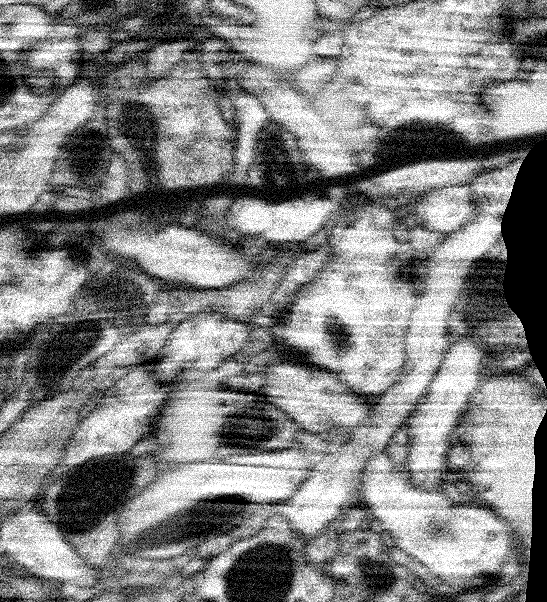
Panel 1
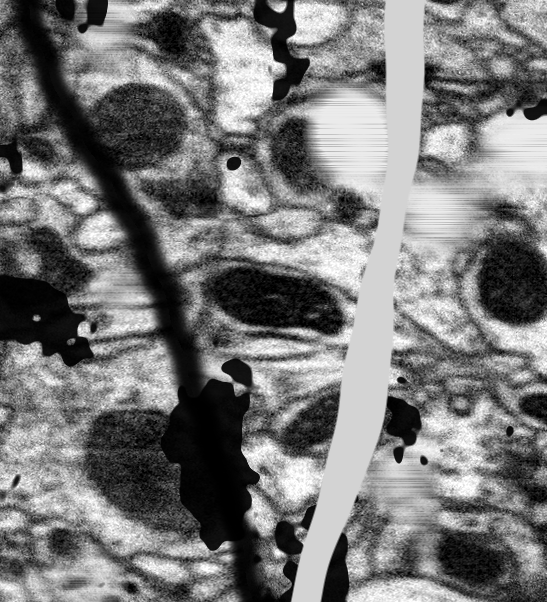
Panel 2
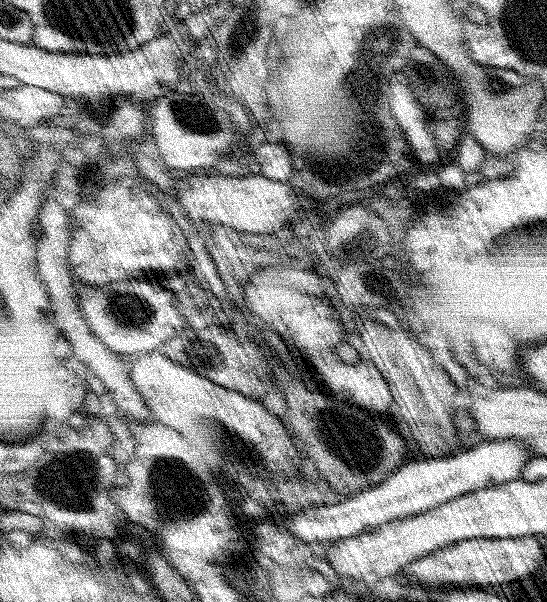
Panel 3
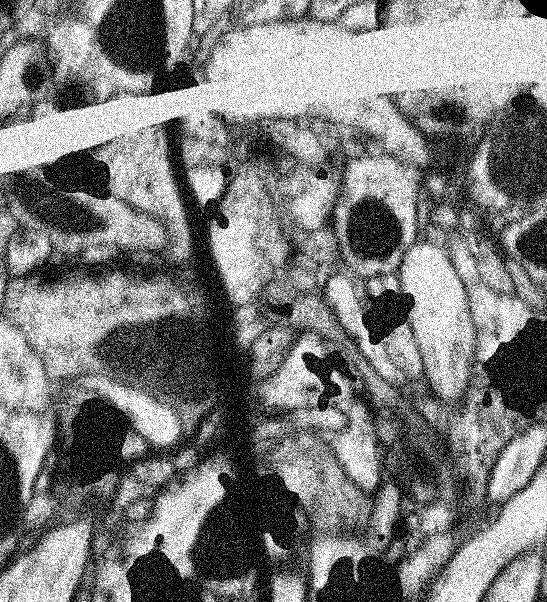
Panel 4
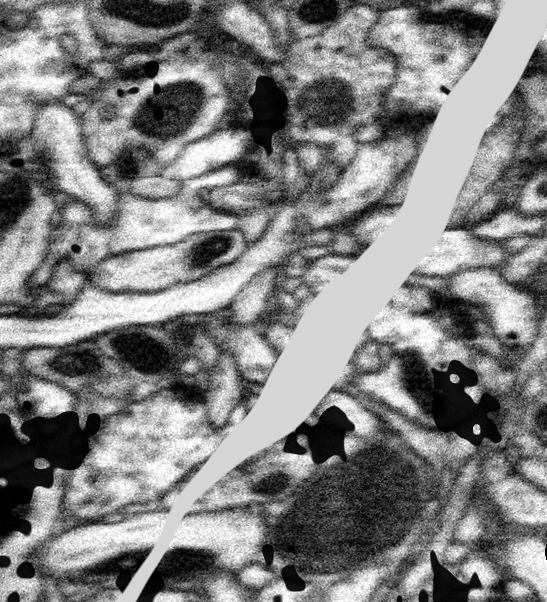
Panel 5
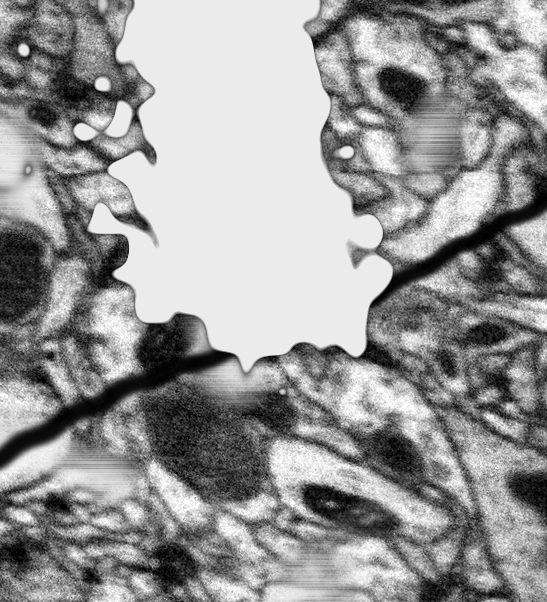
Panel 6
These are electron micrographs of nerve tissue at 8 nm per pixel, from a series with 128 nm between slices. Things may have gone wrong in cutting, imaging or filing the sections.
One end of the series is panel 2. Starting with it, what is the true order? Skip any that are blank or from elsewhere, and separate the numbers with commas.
2, 5, 6, 1, 3, 4

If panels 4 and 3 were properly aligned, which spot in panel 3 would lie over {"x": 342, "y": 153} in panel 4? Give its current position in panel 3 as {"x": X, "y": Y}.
{"x": 66, "y": 265}

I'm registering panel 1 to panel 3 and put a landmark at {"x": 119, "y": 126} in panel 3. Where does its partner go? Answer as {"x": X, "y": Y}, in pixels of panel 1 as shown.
{"x": 373, "y": 216}

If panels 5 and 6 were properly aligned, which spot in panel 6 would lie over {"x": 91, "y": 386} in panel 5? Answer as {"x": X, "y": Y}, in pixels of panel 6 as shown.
{"x": 439, "y": 354}

